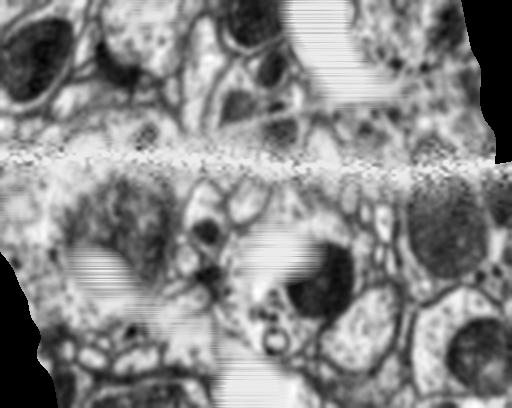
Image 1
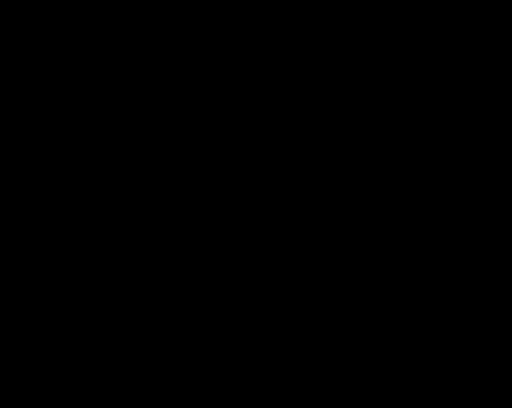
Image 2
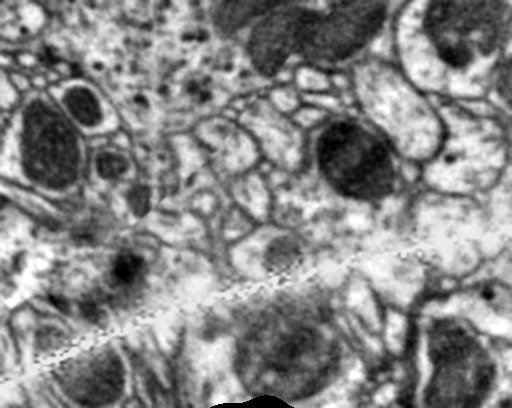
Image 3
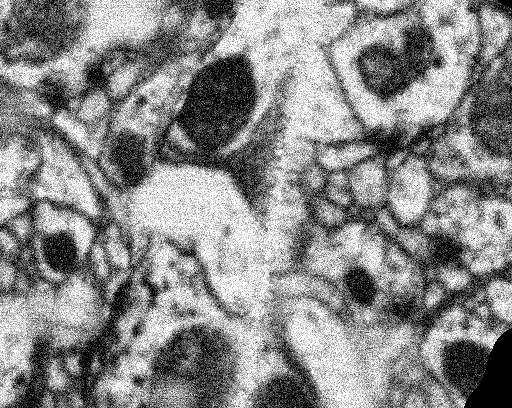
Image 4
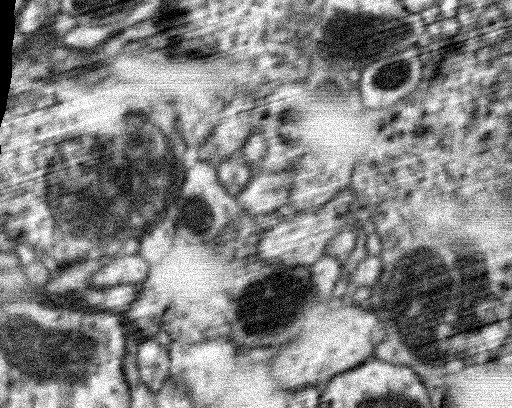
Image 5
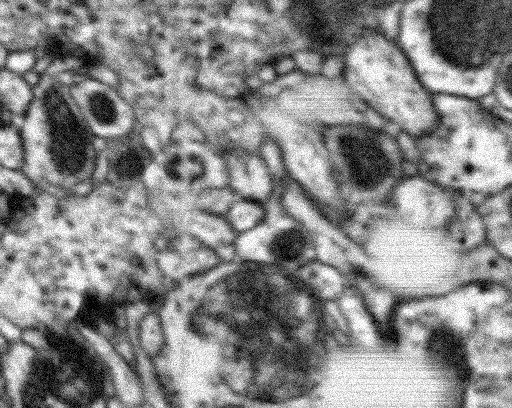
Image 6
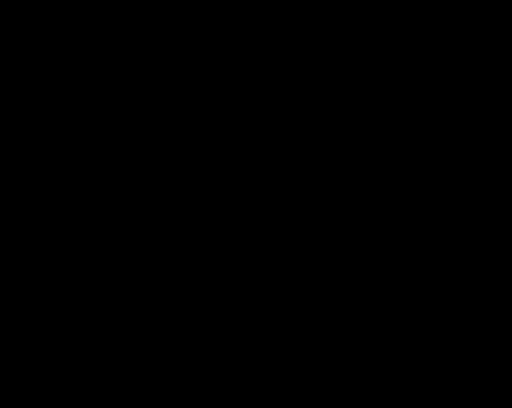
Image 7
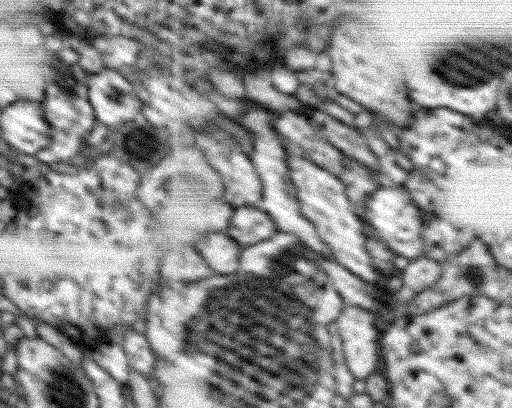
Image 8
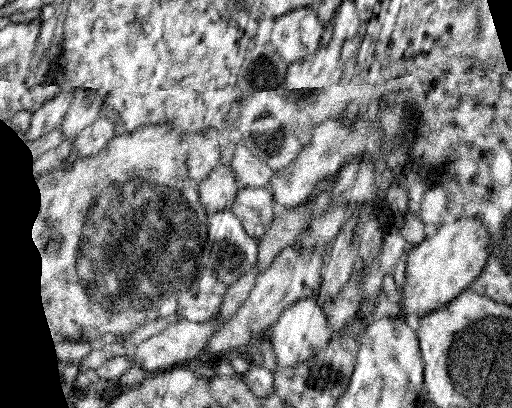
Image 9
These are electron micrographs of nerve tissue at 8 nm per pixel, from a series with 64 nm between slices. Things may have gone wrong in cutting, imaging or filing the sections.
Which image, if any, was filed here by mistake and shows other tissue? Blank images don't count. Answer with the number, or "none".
4

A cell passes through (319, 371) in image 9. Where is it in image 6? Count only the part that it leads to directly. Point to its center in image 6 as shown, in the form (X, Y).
(470, 231)

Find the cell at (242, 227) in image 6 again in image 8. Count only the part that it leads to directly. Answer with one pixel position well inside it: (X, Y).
(253, 225)

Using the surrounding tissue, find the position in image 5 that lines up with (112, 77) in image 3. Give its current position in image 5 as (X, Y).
(416, 107)

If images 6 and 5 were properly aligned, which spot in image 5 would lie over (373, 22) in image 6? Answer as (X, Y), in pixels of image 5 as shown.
(402, 339)

